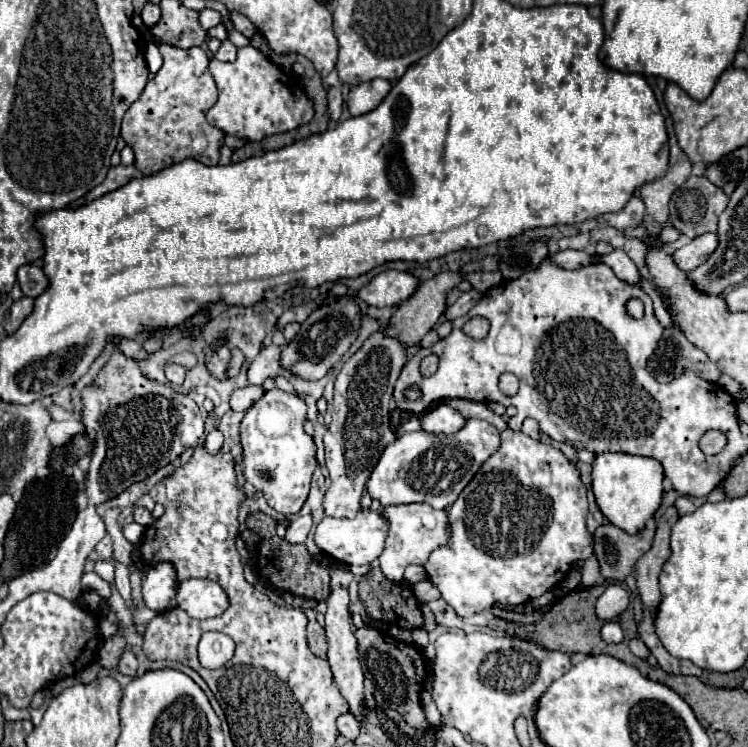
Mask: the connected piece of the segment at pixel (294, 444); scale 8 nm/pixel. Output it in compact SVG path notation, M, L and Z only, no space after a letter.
M279 388L267 390L241 420L241 470L249 484L263 492L267 504L289 516L297 514L307 500L313 470L317 468L315 442L303 430L307 404L299 394L289 394Z

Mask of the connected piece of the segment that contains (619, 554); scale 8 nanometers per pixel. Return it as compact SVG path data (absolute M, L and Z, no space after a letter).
M613 524L597 526L593 540L603 578L623 582L633 572L635 562L649 550L653 534L653 528L643 528L631 536Z

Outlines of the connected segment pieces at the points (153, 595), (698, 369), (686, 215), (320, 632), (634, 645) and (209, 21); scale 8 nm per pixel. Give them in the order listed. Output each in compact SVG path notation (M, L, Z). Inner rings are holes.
M159 562L147 570L143 580L143 600L151 610L165 612L177 606L177 572L171 562Z
M675 322L671 328L663 330L663 338L659 340L651 358L647 360L647 370L657 382L665 382L665 384L681 376L683 370L691 370L699 378L713 384L719 380L721 374L717 366L707 358L707 354L695 348L685 338L685 334Z
M689 176L669 202L669 220L689 238L717 232L717 218L725 210L727 202L729 196L705 176Z
M309 622L307 624L307 644L313 654L319 658L327 658L327 638L325 638L325 628L319 622Z
M633 638L633 640L629 640L629 648L631 648L631 652L633 652L635 656L639 656L639 658L643 658L643 660L649 658L649 648L643 644L641 638Z
M203 8L199 12L199 22L201 22L201 26L205 30L209 30L209 28L213 28L213 26L217 26L221 22L221 16L219 16L219 12L215 12L211 8Z

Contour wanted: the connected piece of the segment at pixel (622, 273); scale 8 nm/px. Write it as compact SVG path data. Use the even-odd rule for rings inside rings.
M613 250L611 254L601 256L601 262L611 266L611 270L617 274L617 278L621 278L625 282L629 282L629 284L641 282L641 274L639 274L635 262L623 250Z

